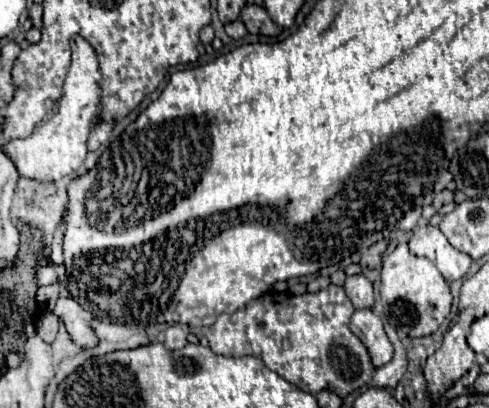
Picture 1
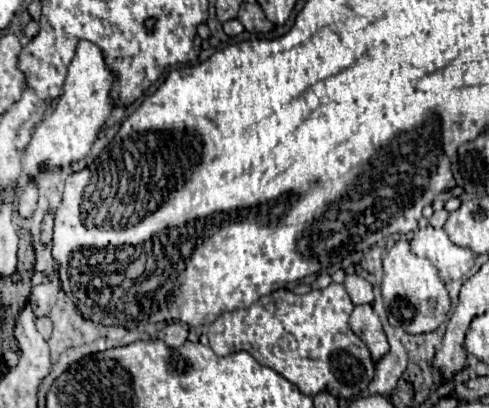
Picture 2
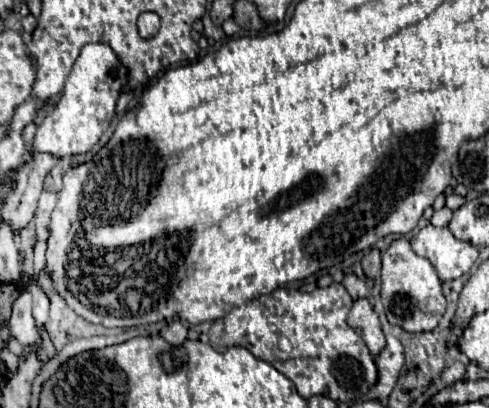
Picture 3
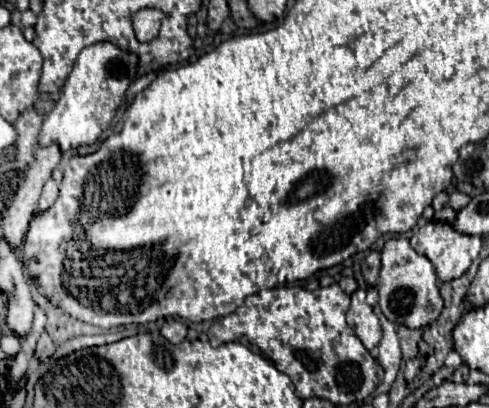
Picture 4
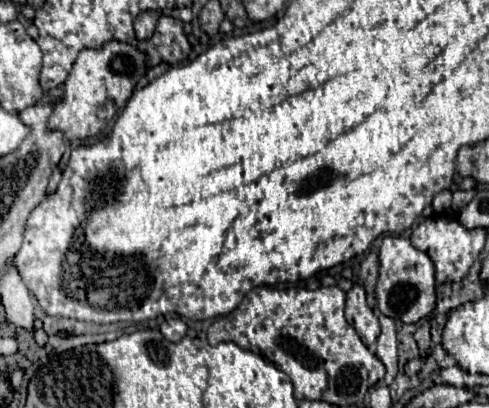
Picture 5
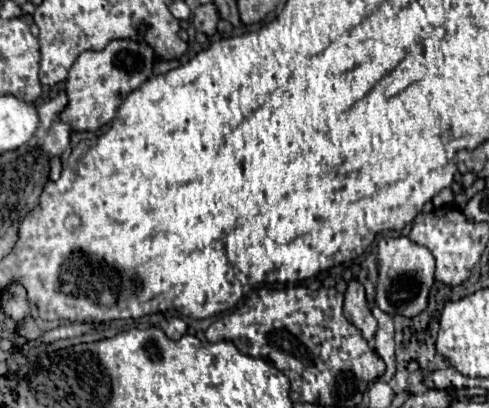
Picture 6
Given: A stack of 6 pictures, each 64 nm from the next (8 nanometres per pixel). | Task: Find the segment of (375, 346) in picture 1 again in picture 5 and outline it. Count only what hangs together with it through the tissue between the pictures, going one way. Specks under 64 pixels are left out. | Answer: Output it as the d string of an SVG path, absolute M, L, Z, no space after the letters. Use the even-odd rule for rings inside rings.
M354 284L346 292L346 312L344 314L346 314L346 320L356 328L356 332L360 334L360 338L366 346L376 342L376 338L380 334L380 324L378 324L378 318L374 316L374 312L368 308L366 294L360 284Z

